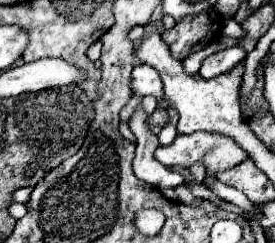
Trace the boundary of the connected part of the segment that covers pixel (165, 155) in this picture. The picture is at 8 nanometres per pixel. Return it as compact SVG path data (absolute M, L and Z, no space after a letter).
M204 131L196 135L176 135L174 143L168 147L158 147L154 151L154 157L170 167L180 165L184 169L190 169L196 163L204 163L206 177L216 177L220 171L228 171L244 159L250 159L244 149L226 135L204 135Z

